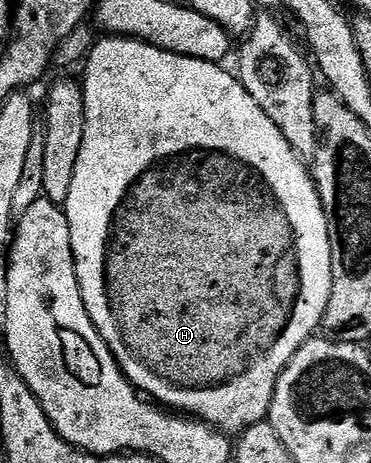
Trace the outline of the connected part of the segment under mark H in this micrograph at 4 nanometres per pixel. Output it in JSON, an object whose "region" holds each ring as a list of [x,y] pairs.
{"region":[[[112,36],[104,39],[108,40],[97,39],[93,43],[92,51],[88,53],[86,63],[83,65],[83,68],[85,68],[82,87],[84,89],[84,101],[86,102],[86,126],[82,138],[82,150],[78,154],[78,166],[74,166],[74,182],[70,182],[70,194],[66,198],[64,205],[62,205],[65,214],[68,215],[70,242],[72,243],[72,253],[76,263],[82,302],[86,306],[98,334],[102,334],[106,346],[114,354],[120,369],[124,371],[124,377],[134,385],[137,392],[151,398],[157,405],[179,410],[192,418],[199,418],[205,424],[211,424],[217,430],[223,430],[228,434],[233,434],[232,432],[240,434],[245,428],[263,421],[267,417],[268,407],[272,404],[276,383],[282,374],[282,370],[286,370],[290,358],[294,358],[294,354],[298,354],[300,347],[317,335],[318,329],[324,323],[326,306],[330,302],[330,290],[332,289],[332,251],[330,250],[330,234],[328,233],[326,214],[320,201],[320,191],[316,189],[316,182],[309,165],[308,168],[304,165],[307,163],[292,149],[290,142],[286,142],[282,130],[278,130],[278,126],[274,126],[274,122],[270,122],[270,118],[266,118],[262,106],[258,106],[258,102],[254,102],[254,98],[250,98],[250,94],[241,86],[239,79],[233,73],[231,76],[224,69],[224,66],[211,64],[198,58],[179,56],[173,52],[156,48],[152,44],[146,44],[143,40],[133,40],[122,36]]]}

